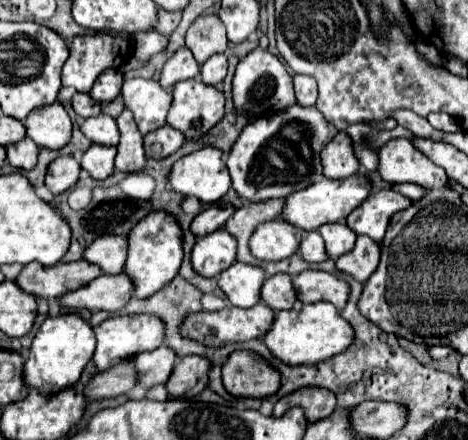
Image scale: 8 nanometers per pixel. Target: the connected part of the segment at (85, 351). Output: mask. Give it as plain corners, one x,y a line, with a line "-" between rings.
59,314
45,318
29,348
29,358
23,364
23,380
27,388
39,390
43,396
53,396
65,388
71,388
81,378
85,364
95,352
95,332
91,324
77,314

